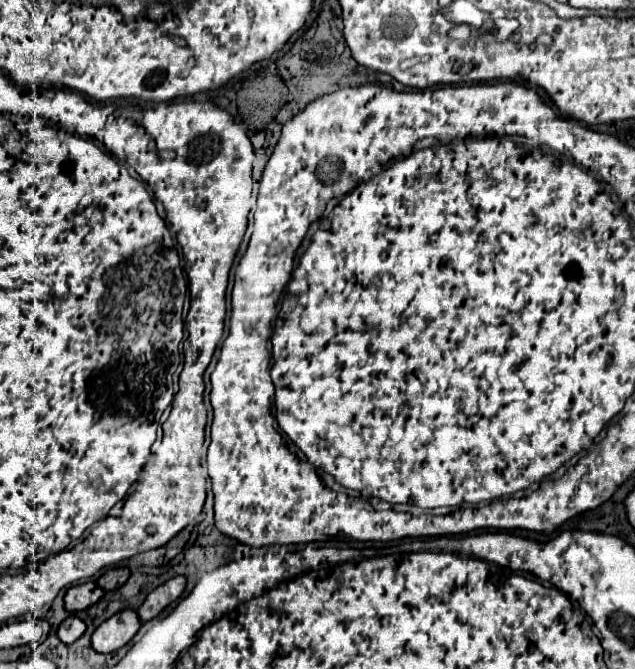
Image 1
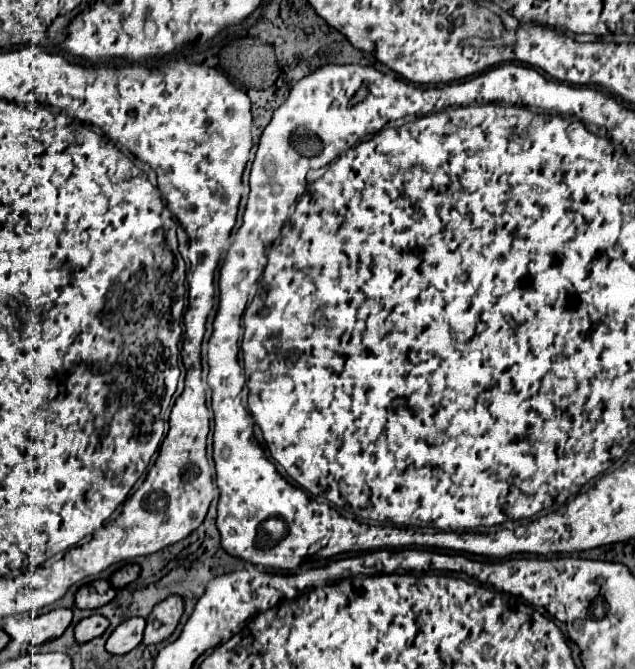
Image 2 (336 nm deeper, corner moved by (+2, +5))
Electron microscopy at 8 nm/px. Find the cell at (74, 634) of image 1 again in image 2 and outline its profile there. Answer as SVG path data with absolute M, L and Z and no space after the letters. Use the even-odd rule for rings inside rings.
M90 615L86 619L82 619L76 629L74 629L74 637L78 643L86 643L94 637L100 637L108 627L108 619L102 615Z

